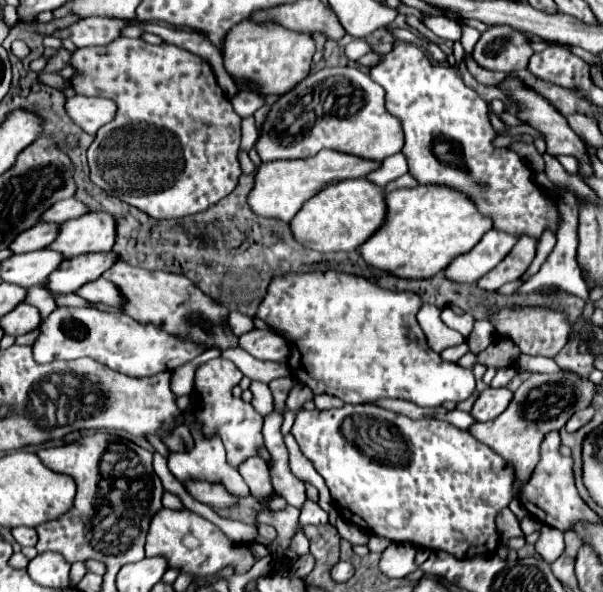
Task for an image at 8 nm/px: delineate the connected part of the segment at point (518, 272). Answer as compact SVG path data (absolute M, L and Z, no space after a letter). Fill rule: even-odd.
M522 235L518 239L518 243L512 247L512 251L490 271L486 273L478 285L482 289L500 289L504 283L510 283L514 279L520 279L526 269L530 267L532 259L536 257L536 247L538 247L538 239Z

